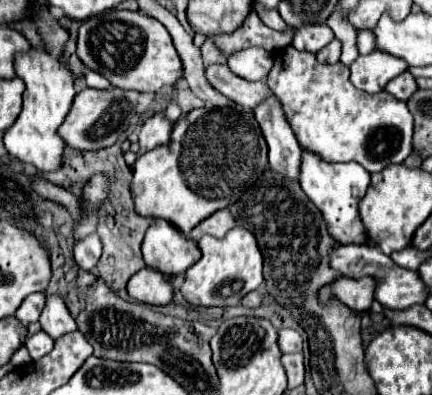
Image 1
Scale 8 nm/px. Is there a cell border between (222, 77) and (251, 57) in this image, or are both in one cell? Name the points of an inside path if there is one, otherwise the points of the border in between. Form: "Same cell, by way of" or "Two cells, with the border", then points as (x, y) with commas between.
Two cells, with the border (227, 63), (227, 65), (230, 67), (230, 70), (232, 72), (235, 72), (238, 76), (244, 78), (244, 80), (266, 81)

